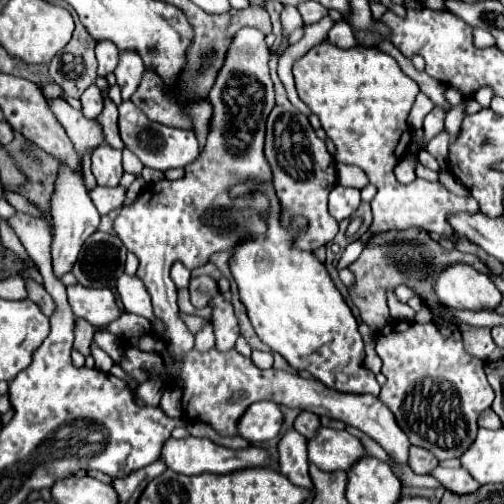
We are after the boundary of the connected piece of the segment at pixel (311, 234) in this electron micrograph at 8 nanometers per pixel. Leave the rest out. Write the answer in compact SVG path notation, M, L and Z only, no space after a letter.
M271 73L275 85L275 107L267 119L267 137L265 137L265 155L273 169L273 185L281 203L281 225L289 225L293 217L307 219L307 227L297 233L293 239L295 249L315 251L333 241L337 235L337 221L327 211L327 195L337 183L335 161L329 155L325 143L315 135L309 119L291 105L287 99L285 87L279 81L277 73Z

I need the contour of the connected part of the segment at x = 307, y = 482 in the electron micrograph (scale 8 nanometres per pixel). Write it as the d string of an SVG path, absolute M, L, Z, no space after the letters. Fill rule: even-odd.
M289 427L277 443L281 473L299 487L313 487L311 477L307 473L307 457L305 457L305 437Z

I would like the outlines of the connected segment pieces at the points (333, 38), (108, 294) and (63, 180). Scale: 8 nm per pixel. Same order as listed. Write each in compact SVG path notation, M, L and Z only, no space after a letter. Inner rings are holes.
M344 20L334 24L328 33L328 41L333 45L337 45L337 47L353 47L353 45L357 45L351 27Z
M69 285L67 297L73 313L87 319L93 327L103 327L121 317L121 309L115 303L111 289L89 289L83 285Z
M59 161L55 191L51 195L51 217L53 217L51 253L53 253L53 271L57 277L71 271L73 261L77 261L81 245L99 227L99 213L97 213L97 209L95 209L95 205L93 205L93 201L85 189L85 183L81 177L83 177L81 169L71 169L67 163L63 165Z

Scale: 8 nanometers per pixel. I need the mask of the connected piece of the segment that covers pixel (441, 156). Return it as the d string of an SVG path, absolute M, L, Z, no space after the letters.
M441 131L441 133L439 133L435 139L431 139L429 145L427 145L427 151L429 151L437 161L439 161L441 167L447 167L449 143L451 143L451 137L449 137L445 131Z

